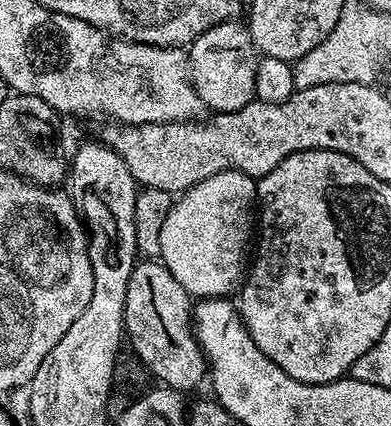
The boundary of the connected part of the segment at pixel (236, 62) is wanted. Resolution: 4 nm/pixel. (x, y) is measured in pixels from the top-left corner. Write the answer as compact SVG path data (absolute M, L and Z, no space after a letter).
M231 20L215 25L197 37L187 49L191 82L206 108L223 114L237 112L254 102L256 70L260 56L252 40L250 30L239 21Z

